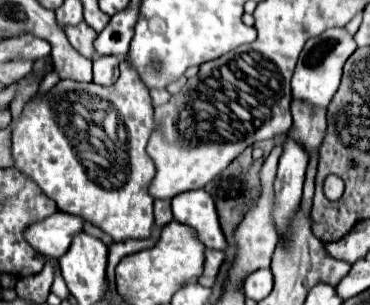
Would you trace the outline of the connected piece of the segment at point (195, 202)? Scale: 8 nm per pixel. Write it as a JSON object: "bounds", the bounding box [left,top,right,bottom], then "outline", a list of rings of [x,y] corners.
{"bounds":[172,189,226,251],"outline":[[[204,189],[176,195],[172,199],[172,213],[178,223],[192,227],[196,231],[196,237],[208,249],[220,249],[220,251],[226,249],[214,201],[208,193],[204,193]]]}

